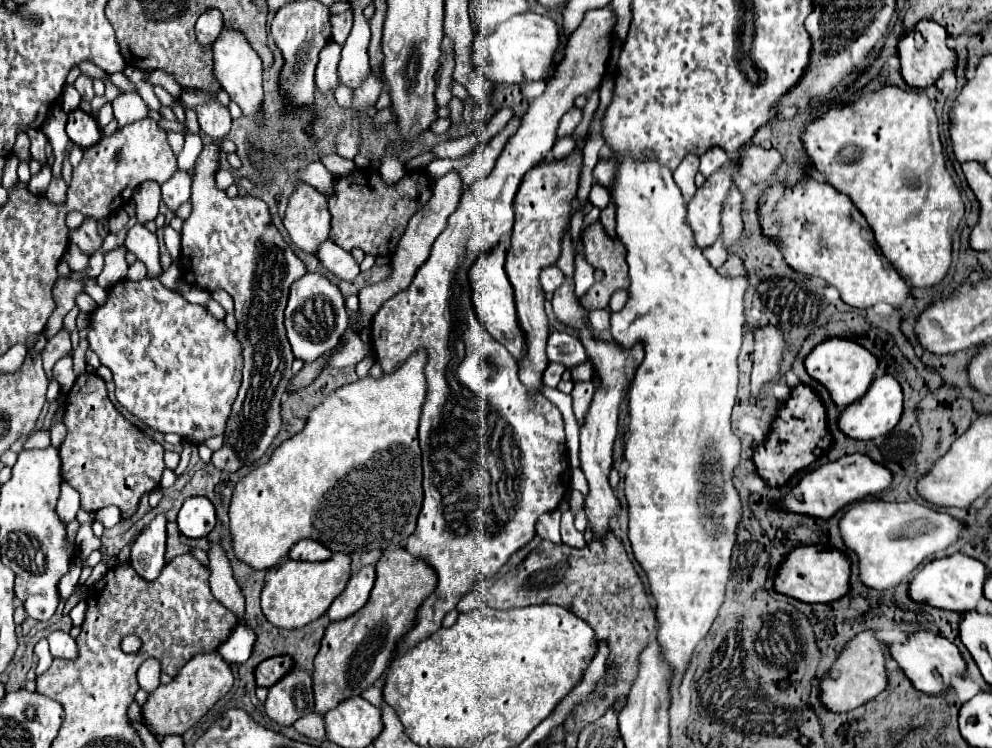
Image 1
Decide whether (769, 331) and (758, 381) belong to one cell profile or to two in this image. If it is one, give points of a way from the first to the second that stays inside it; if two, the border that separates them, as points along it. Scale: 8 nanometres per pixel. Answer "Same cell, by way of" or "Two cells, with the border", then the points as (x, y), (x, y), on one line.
Same cell, by way of (766, 359)

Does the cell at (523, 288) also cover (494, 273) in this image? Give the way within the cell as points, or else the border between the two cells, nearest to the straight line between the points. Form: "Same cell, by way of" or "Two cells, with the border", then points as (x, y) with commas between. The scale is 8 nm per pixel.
Two cells, with the border (508, 240), (505, 269), (514, 289), (518, 324), (524, 331), (526, 342), (528, 343), (525, 349), (525, 357), (518, 361)

